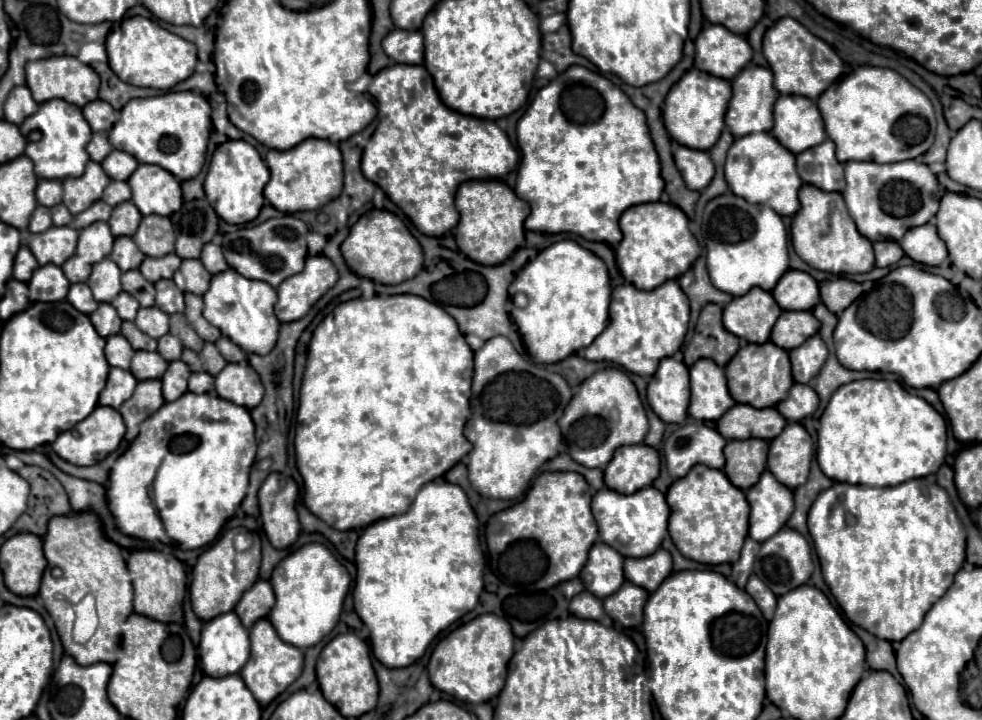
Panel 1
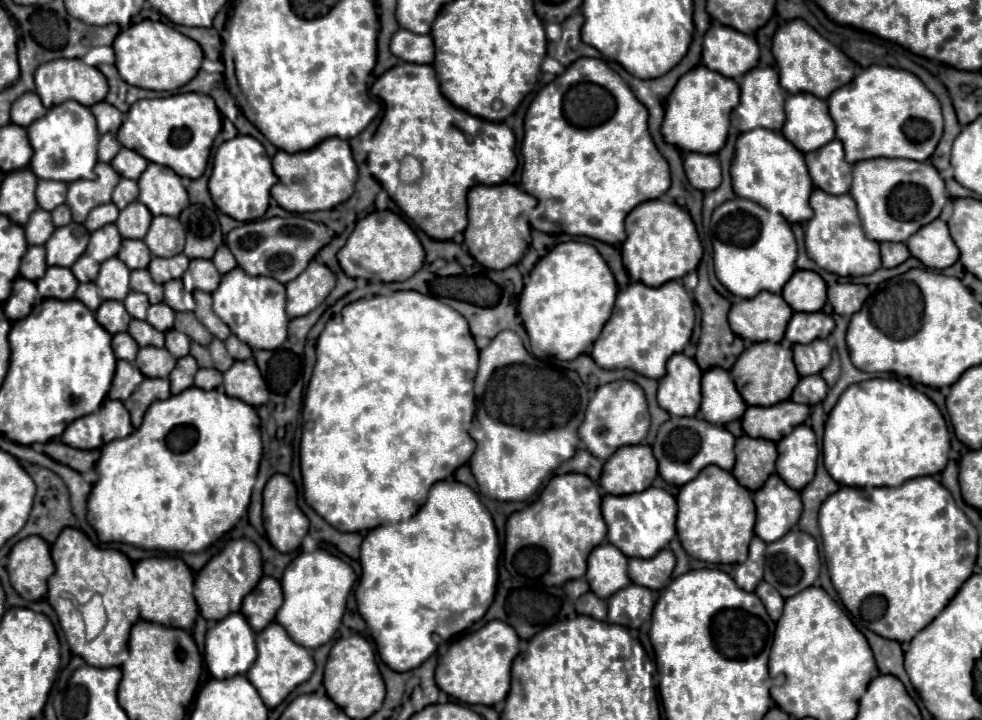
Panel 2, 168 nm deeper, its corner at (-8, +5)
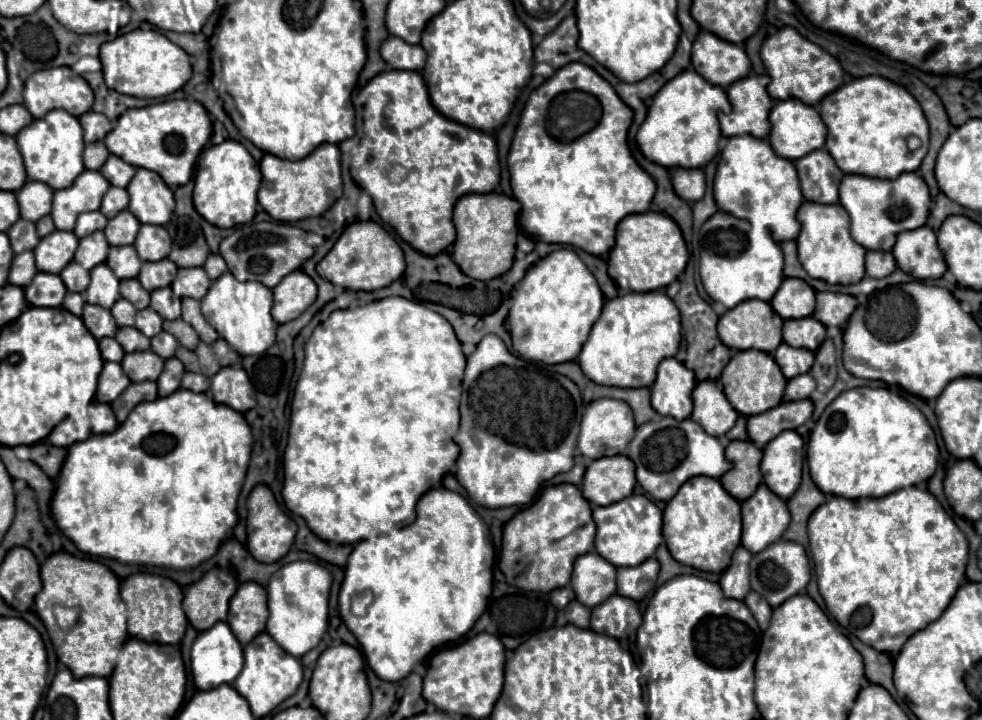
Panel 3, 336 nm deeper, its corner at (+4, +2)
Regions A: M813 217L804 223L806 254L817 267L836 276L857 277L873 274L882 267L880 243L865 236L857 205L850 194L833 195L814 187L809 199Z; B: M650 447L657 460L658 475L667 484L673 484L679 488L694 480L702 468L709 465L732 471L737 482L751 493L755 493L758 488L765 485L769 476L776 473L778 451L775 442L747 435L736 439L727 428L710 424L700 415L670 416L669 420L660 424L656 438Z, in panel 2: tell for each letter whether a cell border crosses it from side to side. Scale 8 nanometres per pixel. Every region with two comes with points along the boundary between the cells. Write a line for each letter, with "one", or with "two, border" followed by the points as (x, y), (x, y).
A: one
B: two, border (736, 439), (733, 447), (735, 462), (731, 468), (732, 470)

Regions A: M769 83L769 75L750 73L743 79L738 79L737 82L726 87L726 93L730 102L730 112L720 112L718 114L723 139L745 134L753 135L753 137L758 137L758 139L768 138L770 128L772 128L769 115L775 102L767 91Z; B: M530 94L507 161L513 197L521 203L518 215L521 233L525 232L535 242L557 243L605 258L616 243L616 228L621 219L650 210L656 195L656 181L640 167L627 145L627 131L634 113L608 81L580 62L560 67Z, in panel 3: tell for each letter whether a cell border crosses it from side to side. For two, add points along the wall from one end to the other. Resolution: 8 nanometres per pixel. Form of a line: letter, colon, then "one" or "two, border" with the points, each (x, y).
A: one
B: one

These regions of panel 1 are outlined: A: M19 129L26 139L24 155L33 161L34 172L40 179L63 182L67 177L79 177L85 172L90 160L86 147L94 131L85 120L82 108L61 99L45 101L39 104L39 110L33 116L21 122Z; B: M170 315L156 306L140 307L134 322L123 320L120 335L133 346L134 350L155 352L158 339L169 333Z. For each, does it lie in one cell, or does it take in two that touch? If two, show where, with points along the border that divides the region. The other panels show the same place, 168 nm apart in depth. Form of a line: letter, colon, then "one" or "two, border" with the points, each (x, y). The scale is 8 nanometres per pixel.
A: one
B: two, border (134, 322), (141, 331), (157, 340)

